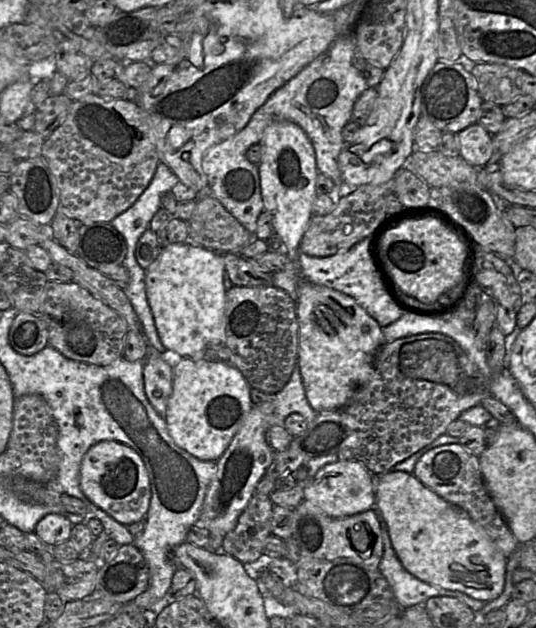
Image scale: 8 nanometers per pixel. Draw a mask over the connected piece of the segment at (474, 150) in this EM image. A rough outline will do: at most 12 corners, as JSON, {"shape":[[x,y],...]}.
{"shape":[[481,124],[456,134],[460,156],[476,168],[494,159]]}

